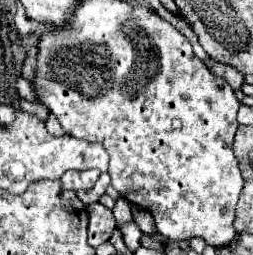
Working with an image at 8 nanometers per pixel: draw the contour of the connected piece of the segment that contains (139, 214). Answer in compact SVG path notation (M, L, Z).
M133 207L133 221L139 225L139 229L145 233L145 235L153 235L155 233L155 225L153 225L153 217L143 211L141 207Z

